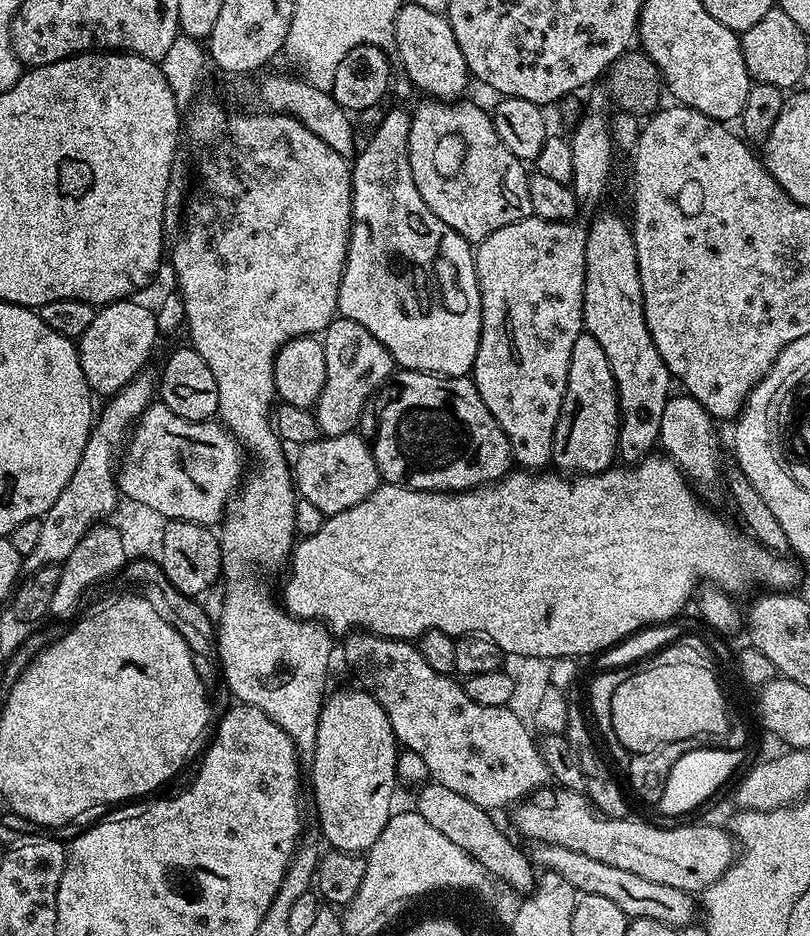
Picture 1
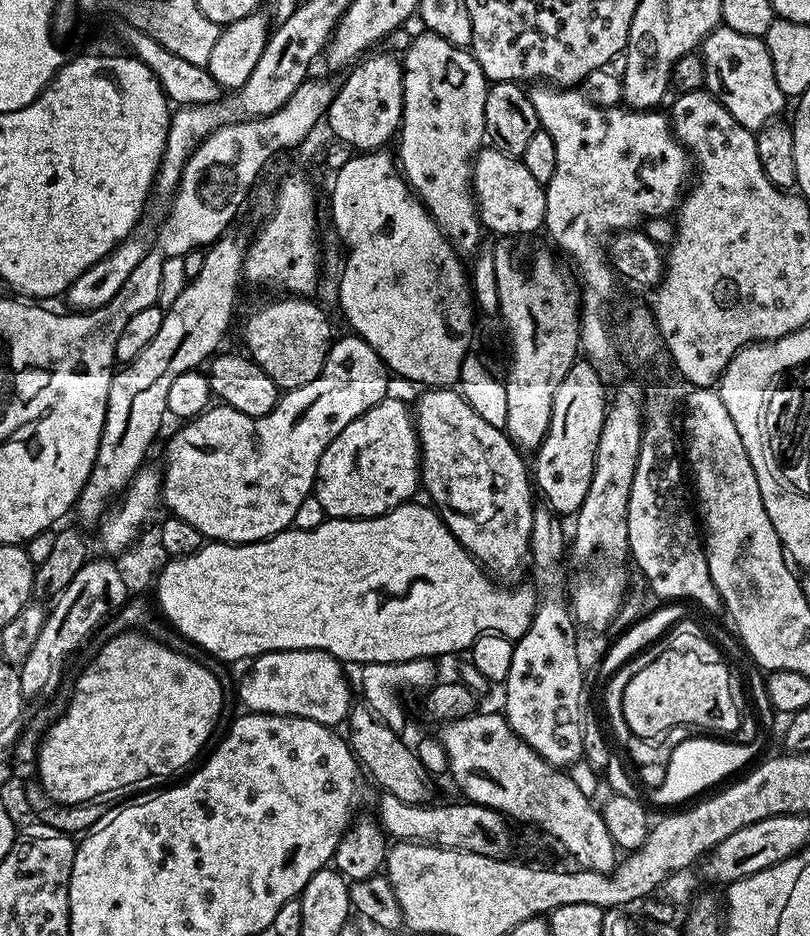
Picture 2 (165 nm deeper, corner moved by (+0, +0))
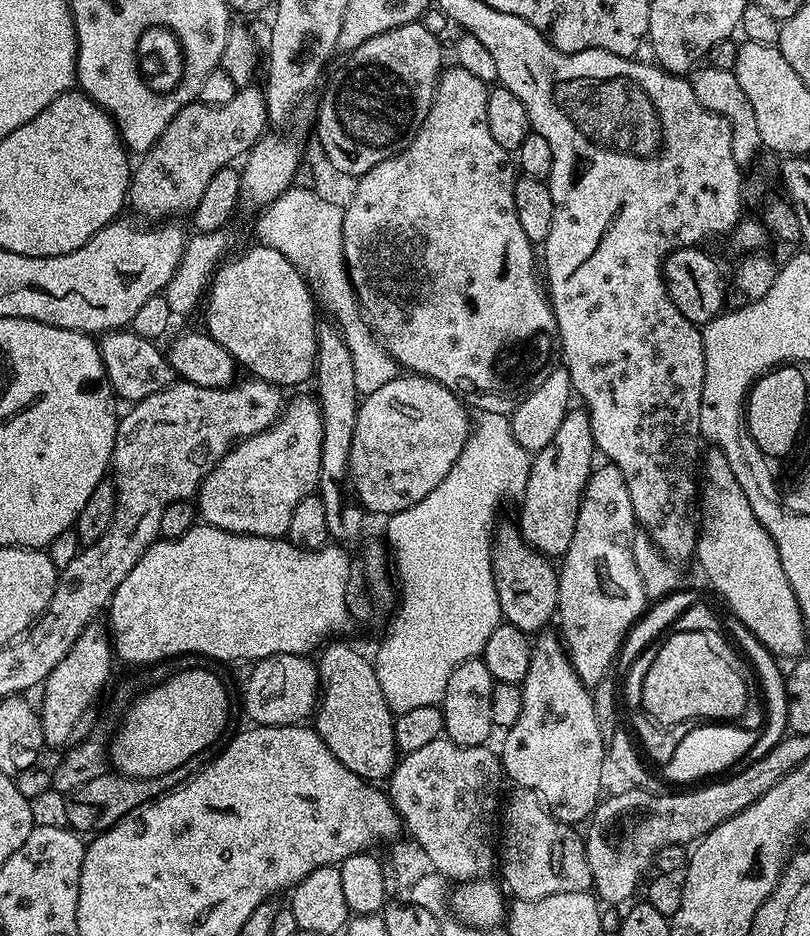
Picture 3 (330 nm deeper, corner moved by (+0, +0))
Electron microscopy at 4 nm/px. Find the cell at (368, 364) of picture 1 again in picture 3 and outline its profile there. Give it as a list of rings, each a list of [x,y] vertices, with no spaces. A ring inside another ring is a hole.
[[[312,394],[291,397],[269,428],[235,444],[201,482],[199,519],[243,536],[287,537],[294,506],[319,489],[321,462],[320,401]]]

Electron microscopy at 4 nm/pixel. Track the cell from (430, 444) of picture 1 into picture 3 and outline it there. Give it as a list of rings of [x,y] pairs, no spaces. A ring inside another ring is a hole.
[[[501,523],[494,533],[492,542],[492,573],[494,586],[498,590],[500,615],[507,623],[529,634],[539,633],[553,623],[557,615],[560,599],[558,598],[557,569],[550,565],[549,557],[541,555],[520,536],[515,523]]]

